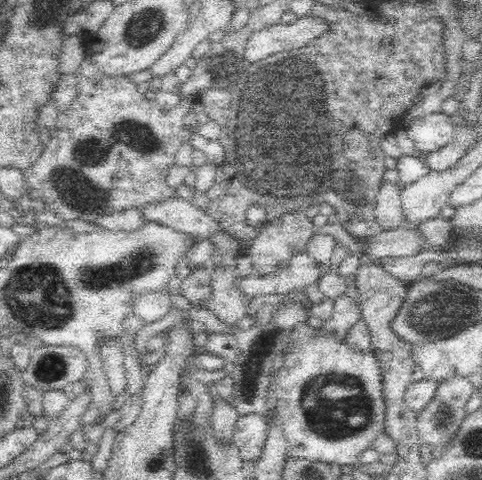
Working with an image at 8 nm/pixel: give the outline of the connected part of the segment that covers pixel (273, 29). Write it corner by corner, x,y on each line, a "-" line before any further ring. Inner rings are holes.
316,16
299,18
289,24
277,23
268,26
249,37
243,61
251,65
273,54
305,46
327,30
326,22

